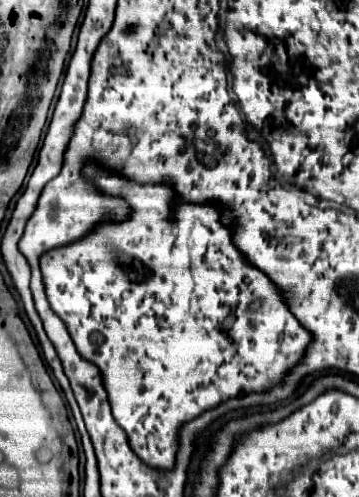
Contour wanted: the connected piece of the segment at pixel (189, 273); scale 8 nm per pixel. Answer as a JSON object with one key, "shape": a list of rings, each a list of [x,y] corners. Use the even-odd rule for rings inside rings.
{"shape":[[[93,159],[85,163],[81,175],[99,187],[99,191],[107,195],[123,195],[131,207],[131,219],[125,219],[123,223],[99,223],[93,227],[93,231],[87,233],[87,237],[51,249],[41,255],[41,273],[43,273],[43,285],[45,285],[45,295],[51,305],[51,309],[59,315],[59,319],[67,325],[67,331],[83,359],[93,363],[101,371],[101,379],[109,397],[109,405],[113,411],[113,419],[117,425],[127,433],[127,441],[135,455],[149,467],[159,469],[159,471],[171,471],[175,467],[177,451],[179,451],[179,425],[189,423],[191,419],[197,419],[203,411],[219,407],[223,401],[239,397],[239,395],[249,395],[249,393],[267,393],[273,387],[283,385],[285,377],[289,371],[299,365],[299,359],[303,359],[307,351],[307,343],[311,343],[311,333],[303,331],[303,325],[291,315],[287,309],[287,299],[275,291],[275,285],[263,275],[263,271],[251,267],[243,255],[239,255],[239,295],[231,295],[231,227],[223,227],[219,223],[219,203],[207,203],[207,207],[199,207],[193,203],[179,203],[179,207],[171,209],[171,199],[175,199],[175,191],[171,187],[163,187],[163,183],[151,183],[151,187],[139,187],[139,183],[131,183],[131,179],[123,179],[119,171],[105,169],[103,165],[95,163]],[[259,301],[261,305],[253,311],[249,309],[251,303]]]}

